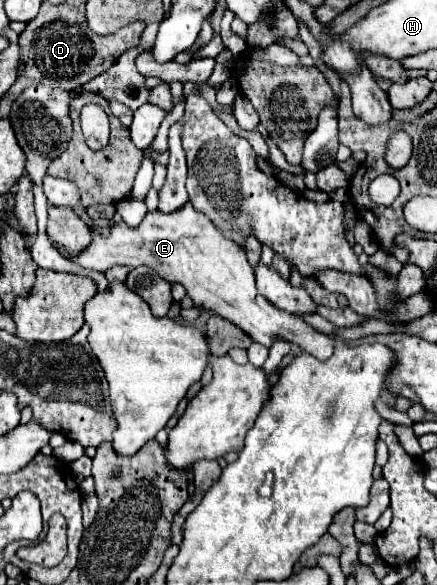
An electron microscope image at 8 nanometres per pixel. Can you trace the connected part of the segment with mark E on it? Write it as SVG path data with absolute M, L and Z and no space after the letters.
M189 201L173 213L147 213L139 227L129 227L125 221L115 223L107 239L93 237L93 243L79 257L75 257L73 263L95 271L107 271L113 265L127 265L131 269L147 265L163 279L181 283L199 309L213 311L231 321L255 343L261 343L267 349L279 337L295 343L301 351L317 357L319 361L333 355L333 339L329 335L319 333L301 317L283 313L265 301L255 287L255 273L247 263L243 249L239 249L239 245L231 239L225 239L209 217L197 211Z

